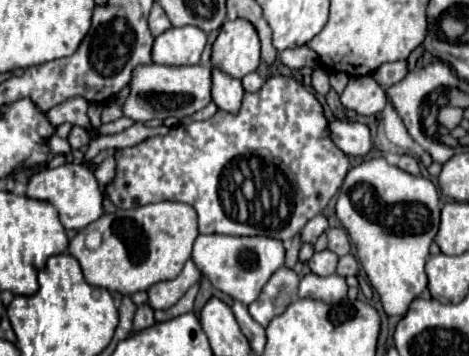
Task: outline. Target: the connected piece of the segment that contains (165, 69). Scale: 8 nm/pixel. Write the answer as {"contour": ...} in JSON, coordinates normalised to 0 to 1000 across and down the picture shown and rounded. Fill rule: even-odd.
{"contour":[[[316,180],[286,197],[286,225],[277,230],[277,270],[264,287],[264,326],[286,343],[311,343],[324,331],[388,331],[405,326],[452,287],[452,197],[426,180],[414,185],[341,185]]]}

